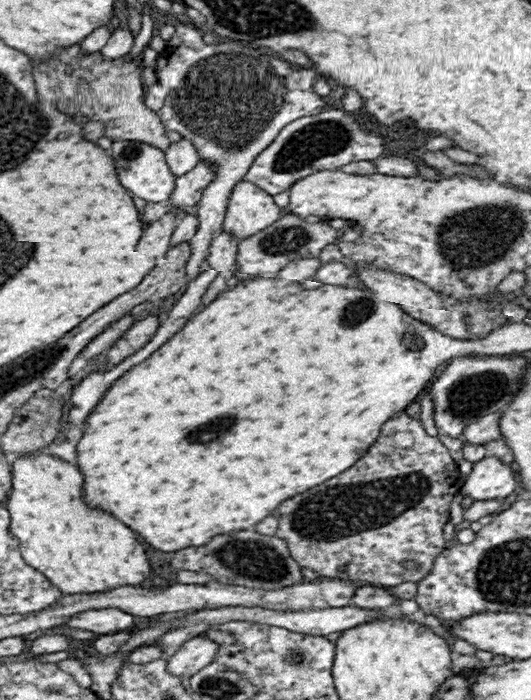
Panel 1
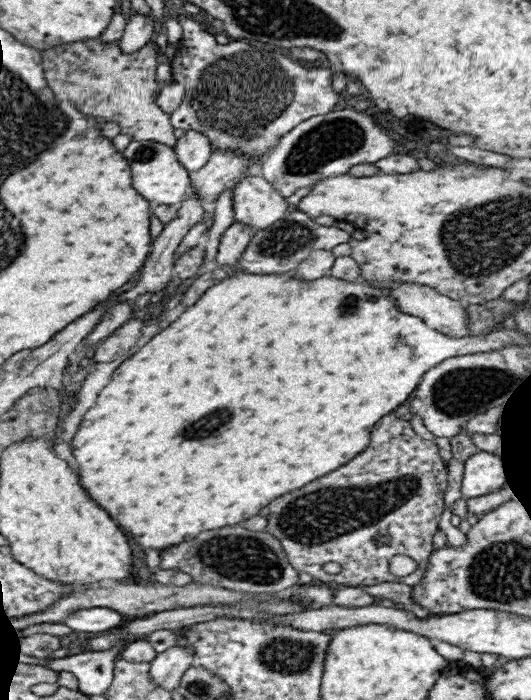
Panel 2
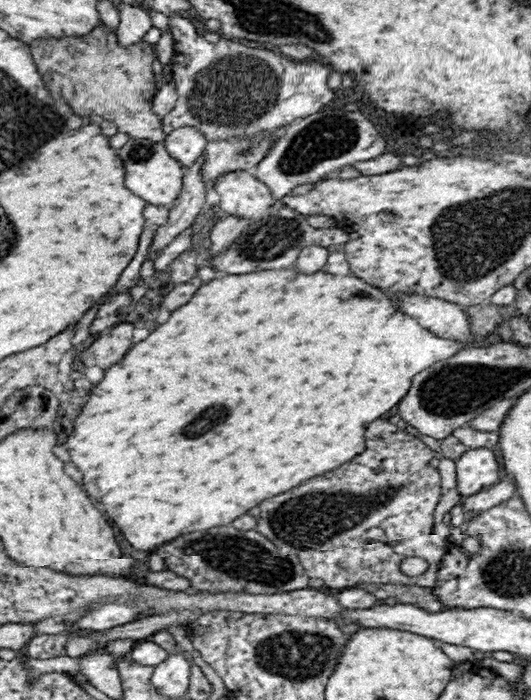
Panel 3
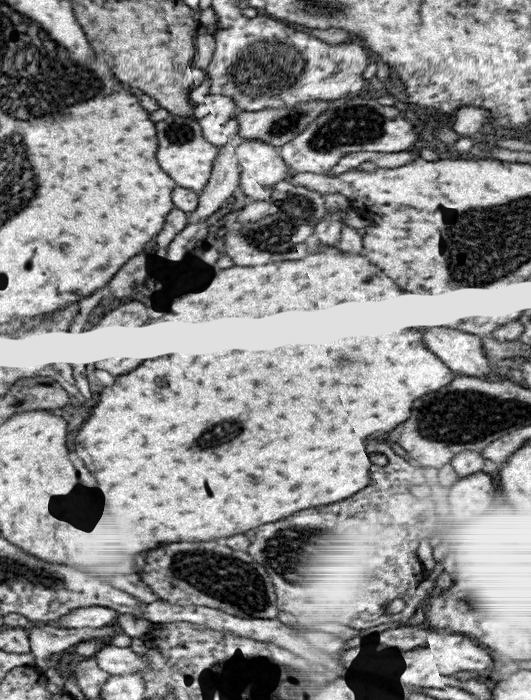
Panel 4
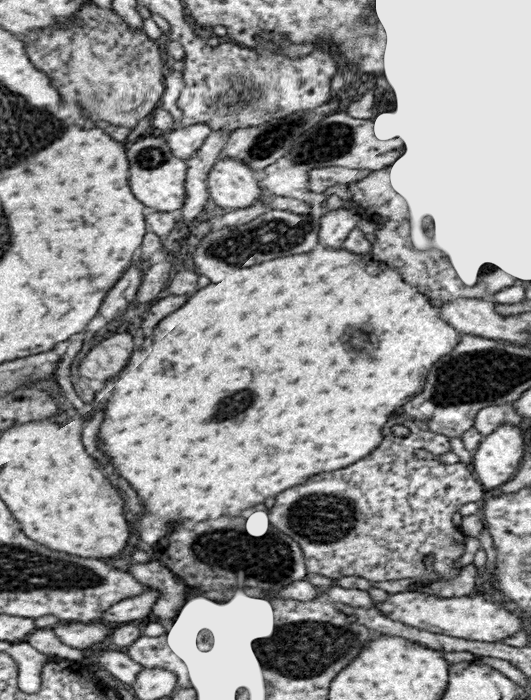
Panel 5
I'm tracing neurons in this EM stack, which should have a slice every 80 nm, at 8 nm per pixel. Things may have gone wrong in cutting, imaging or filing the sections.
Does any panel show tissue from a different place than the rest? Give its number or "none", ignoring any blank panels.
none

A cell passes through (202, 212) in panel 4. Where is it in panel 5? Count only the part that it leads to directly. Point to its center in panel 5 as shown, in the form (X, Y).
(200, 162)

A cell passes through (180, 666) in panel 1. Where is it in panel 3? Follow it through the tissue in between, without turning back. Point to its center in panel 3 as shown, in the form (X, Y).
(170, 678)

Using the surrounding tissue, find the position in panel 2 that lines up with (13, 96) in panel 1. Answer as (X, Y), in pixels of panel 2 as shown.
(24, 97)

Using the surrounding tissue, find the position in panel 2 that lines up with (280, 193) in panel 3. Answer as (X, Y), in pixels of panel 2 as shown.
(288, 192)

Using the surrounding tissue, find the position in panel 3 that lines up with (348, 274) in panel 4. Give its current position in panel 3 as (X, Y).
(339, 290)

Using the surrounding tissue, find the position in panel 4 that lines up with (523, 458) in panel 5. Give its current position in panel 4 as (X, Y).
(498, 499)

